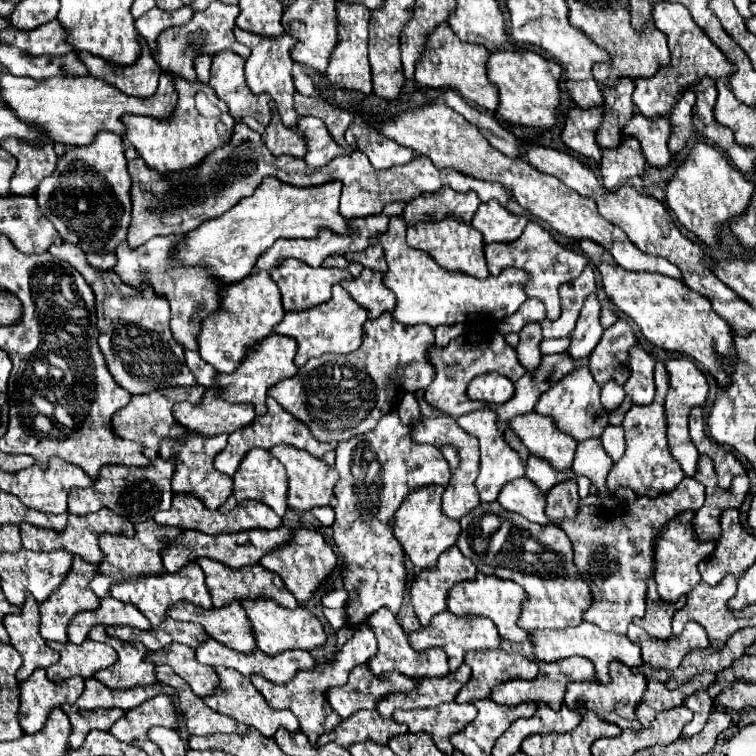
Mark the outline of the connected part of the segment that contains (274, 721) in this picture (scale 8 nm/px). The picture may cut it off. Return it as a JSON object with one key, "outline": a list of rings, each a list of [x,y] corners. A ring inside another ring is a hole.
{"outline":[[[214,668],[214,670],[218,674],[220,682],[218,682],[218,688],[214,690],[214,694],[204,698],[204,702],[210,708],[214,708],[214,710],[218,710],[222,714],[232,716],[234,720],[238,720],[238,722],[242,722],[246,726],[254,726],[258,732],[262,732],[264,736],[270,736],[270,738],[274,738],[274,734],[276,734],[278,728],[286,728],[290,732],[298,732],[298,720],[294,718],[294,714],[286,712],[286,710],[274,710],[274,708],[270,708],[266,704],[266,700],[262,700],[262,694],[252,686],[250,678],[242,676],[240,672],[236,672],[232,668]]]}

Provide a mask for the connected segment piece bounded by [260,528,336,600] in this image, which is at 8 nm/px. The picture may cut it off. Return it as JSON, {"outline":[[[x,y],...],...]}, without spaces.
{"outline":[[[296,528],[294,530],[294,540],[290,540],[290,544],[286,544],[286,548],[274,548],[274,552],[270,552],[268,556],[262,556],[260,564],[264,568],[280,574],[284,584],[286,584],[286,588],[296,596],[296,600],[310,600],[312,592],[334,570],[336,554],[316,530]]]}

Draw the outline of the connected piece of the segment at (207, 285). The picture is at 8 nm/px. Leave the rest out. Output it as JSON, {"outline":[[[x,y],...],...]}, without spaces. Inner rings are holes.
{"outline":[[[158,236],[158,238],[152,238],[138,248],[130,248],[126,242],[120,242],[116,246],[118,262],[112,270],[122,278],[122,282],[126,282],[130,286],[138,288],[138,284],[150,282],[150,286],[158,294],[166,296],[166,300],[170,302],[170,308],[172,308],[170,330],[172,330],[174,340],[184,350],[198,350],[196,336],[200,332],[200,322],[208,314],[218,310],[218,306],[220,306],[220,296],[218,296],[220,284],[210,274],[206,274],[206,270],[202,270],[198,266],[196,268],[184,266],[182,262],[172,258],[172,248],[180,238],[182,236]],[[144,272],[148,272],[148,274],[144,274]]]}

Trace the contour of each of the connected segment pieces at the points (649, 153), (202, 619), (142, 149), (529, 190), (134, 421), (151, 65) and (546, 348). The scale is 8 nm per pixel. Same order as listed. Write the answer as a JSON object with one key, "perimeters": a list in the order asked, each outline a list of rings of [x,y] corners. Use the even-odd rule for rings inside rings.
{"perimeters":[[[[634,116],[622,130],[624,134],[630,134],[638,138],[644,158],[650,166],[664,168],[670,162],[670,150],[668,150],[668,136],[670,136],[670,122],[666,120],[646,120],[646,116]]],[[[182,602],[174,604],[168,616],[174,620],[200,624],[210,638],[222,642],[232,650],[252,652],[256,648],[250,622],[246,618],[244,608],[238,602],[228,604],[226,608],[210,608],[210,610]]],[[[170,72],[170,76],[178,92],[178,102],[176,102],[176,110],[168,118],[160,120],[154,116],[136,116],[136,114],[122,116],[122,122],[126,124],[126,140],[134,144],[134,148],[140,152],[144,162],[158,172],[174,172],[174,170],[196,166],[198,162],[206,158],[208,152],[226,144],[226,140],[232,134],[232,126],[234,126],[234,120],[228,114],[226,102],[216,98],[210,84],[188,82],[176,72]],[[198,92],[206,96],[206,104],[202,106],[202,110],[198,110],[194,102],[194,96]]],[[[426,104],[426,106],[404,110],[396,116],[368,116],[362,108],[358,108],[358,114],[364,116],[366,120],[372,118],[374,120],[372,126],[378,128],[378,132],[382,132],[386,138],[396,140],[398,144],[412,148],[416,154],[428,156],[438,170],[454,168],[454,170],[458,170],[462,174],[468,174],[472,178],[502,184],[506,190],[510,190],[512,198],[522,208],[530,210],[530,214],[534,214],[536,218],[548,222],[548,226],[554,228],[556,232],[560,232],[568,238],[576,238],[576,240],[590,238],[590,240],[602,244],[606,250],[612,252],[614,260],[624,270],[660,272],[664,276],[682,280],[682,274],[674,264],[670,264],[666,258],[648,256],[648,254],[640,252],[618,226],[614,226],[606,218],[602,218],[598,214],[596,204],[594,204],[592,198],[582,198],[572,188],[566,188],[558,178],[538,172],[534,166],[530,166],[524,160],[508,158],[506,154],[498,152],[496,148],[492,148],[486,142],[486,138],[480,134],[480,130],[476,126],[466,122],[450,106],[446,106],[446,104]]],[[[194,384],[194,386],[174,386],[174,388],[164,388],[164,390],[158,390],[158,392],[148,392],[148,394],[142,394],[142,396],[132,396],[130,404],[120,408],[114,416],[112,416],[112,428],[114,428],[114,434],[118,434],[118,438],[124,438],[124,440],[134,440],[134,442],[140,442],[144,446],[144,456],[148,460],[154,460],[158,456],[158,448],[160,448],[160,438],[162,436],[168,436],[168,438],[184,438],[186,434],[186,428],[182,428],[174,416],[172,416],[172,406],[176,402],[192,402],[192,404],[198,404],[202,400],[202,394],[204,394],[204,388],[200,384]]],[[[140,36],[138,40],[142,44],[142,56],[130,68],[114,68],[114,64],[106,64],[106,60],[98,60],[98,56],[90,56],[90,52],[78,52],[78,58],[86,64],[86,68],[90,68],[92,76],[98,76],[108,84],[114,84],[118,90],[126,92],[128,96],[146,98],[156,92],[162,68],[152,58],[146,40],[142,40]]],[[[554,338],[554,340],[544,340],[542,342],[542,354],[558,354],[564,352],[570,344],[570,338]]]]}

